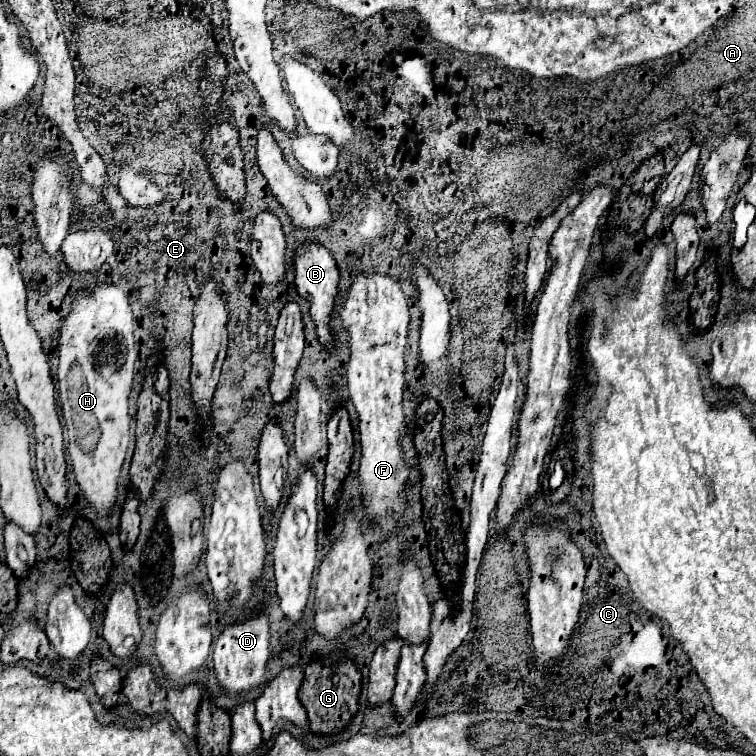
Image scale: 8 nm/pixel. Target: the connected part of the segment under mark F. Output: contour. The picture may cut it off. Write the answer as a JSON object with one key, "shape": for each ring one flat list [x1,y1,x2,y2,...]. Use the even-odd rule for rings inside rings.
{"shape":[[356,274,350,282,340,320,348,332,350,360,348,360,348,390,358,410,360,428,360,480,368,514,380,524,382,534,390,534,404,510,404,484,408,482,408,468,404,466,404,452,398,438,404,434,402,390,404,390,404,356,408,332,408,304,398,282,388,274]]}

